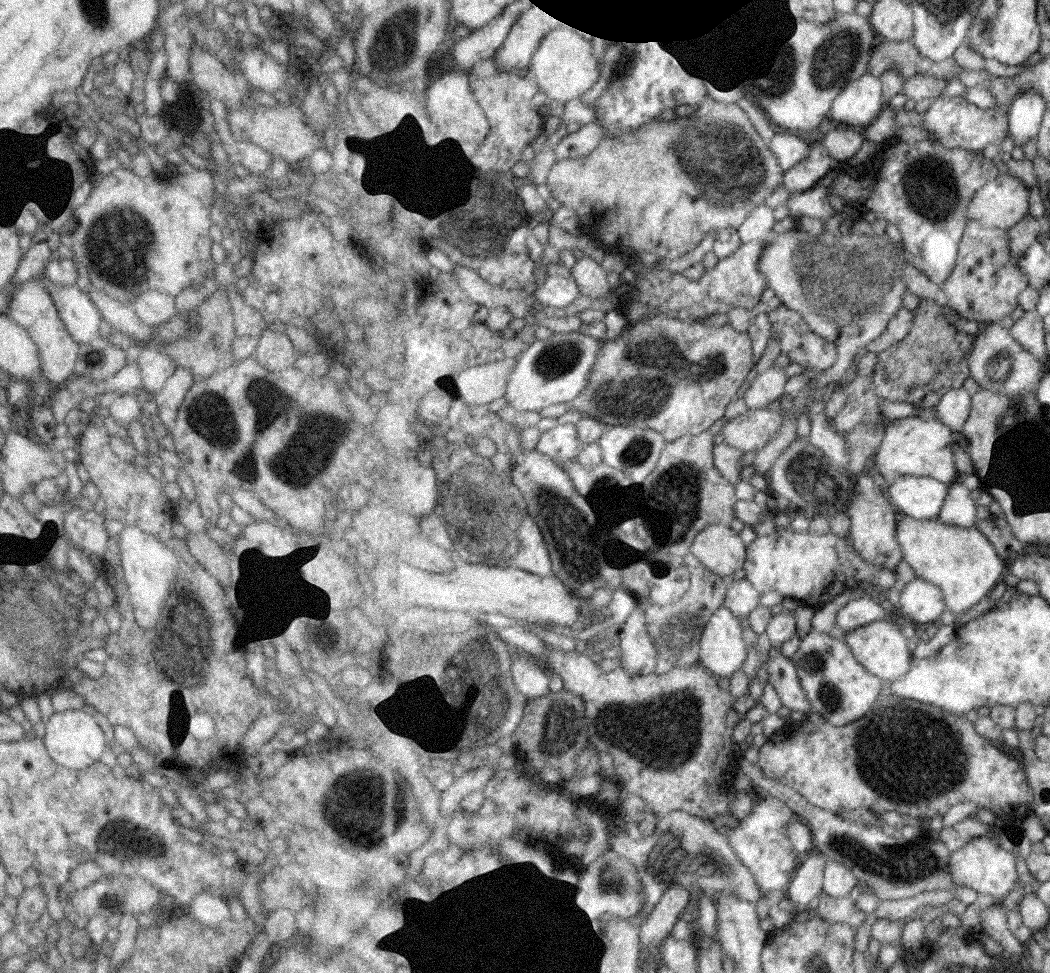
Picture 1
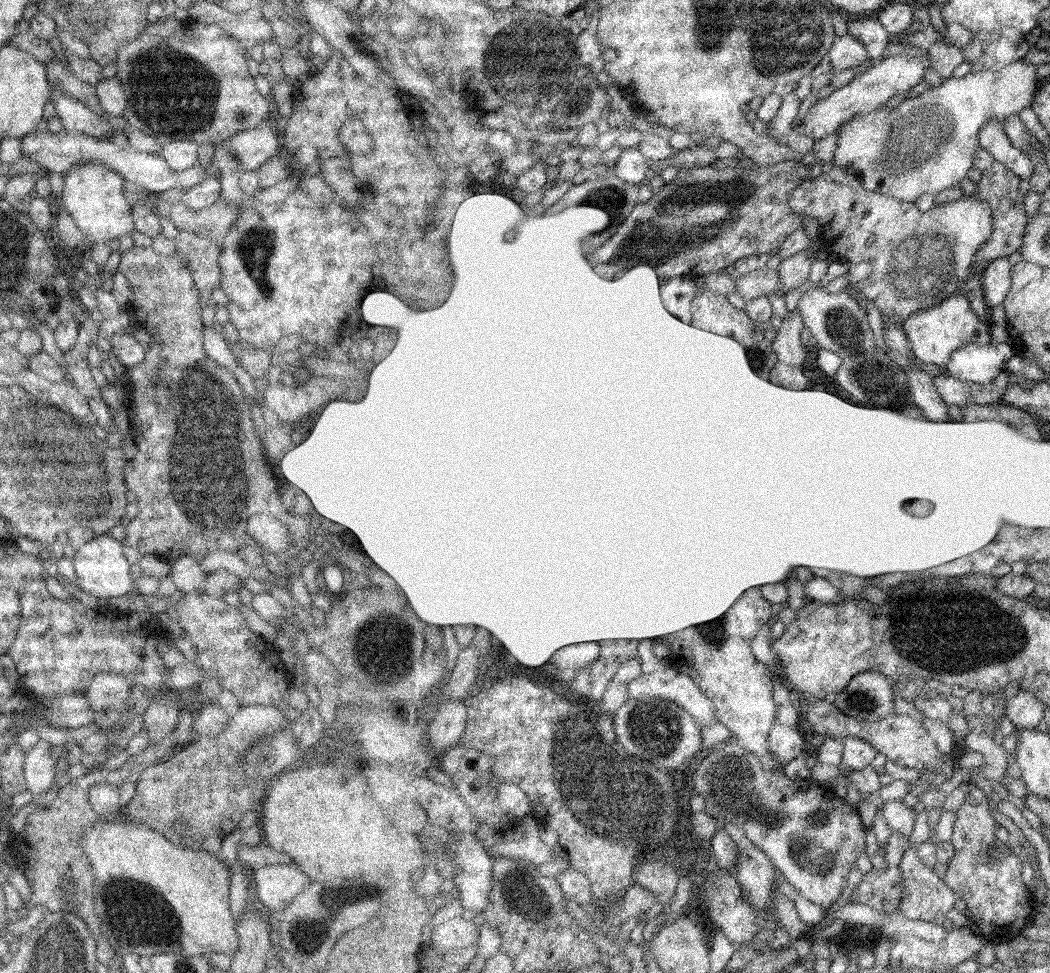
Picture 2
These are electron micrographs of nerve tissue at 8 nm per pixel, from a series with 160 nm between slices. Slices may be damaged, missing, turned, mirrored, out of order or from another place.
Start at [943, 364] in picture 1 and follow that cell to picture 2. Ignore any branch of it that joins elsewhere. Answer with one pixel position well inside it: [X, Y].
[999, 187]

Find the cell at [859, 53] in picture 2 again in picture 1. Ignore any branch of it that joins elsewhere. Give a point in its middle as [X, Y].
[805, 177]

